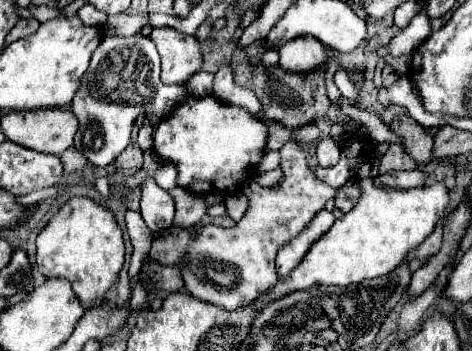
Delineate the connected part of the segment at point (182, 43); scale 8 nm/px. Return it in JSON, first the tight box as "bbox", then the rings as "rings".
{"bbox":[150,28,202,86],"rings":[[[154,28],[150,34],[162,58],[162,84],[186,86],[202,70],[200,42],[172,28]]]}

